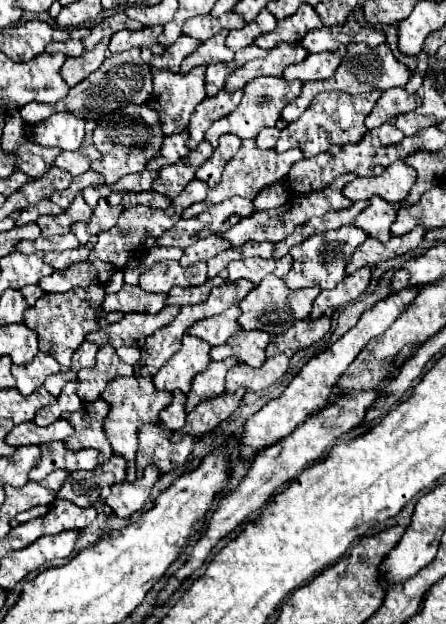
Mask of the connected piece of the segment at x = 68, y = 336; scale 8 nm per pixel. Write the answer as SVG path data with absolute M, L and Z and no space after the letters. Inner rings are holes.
M89 285L81 289L71 289L65 293L45 293L33 307L29 307L23 315L23 323L37 331L39 339L39 351L49 353L55 357L57 363L63 367L71 365L71 355L75 349L85 341L85 335L91 331L97 331L109 323L115 323L121 319L121 313L105 313L101 309L105 297L105 289L101 285ZM117 317L117 319L113 319Z

